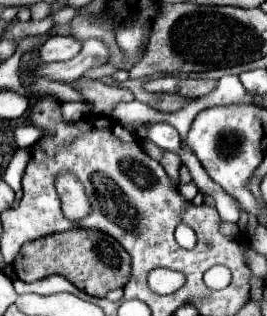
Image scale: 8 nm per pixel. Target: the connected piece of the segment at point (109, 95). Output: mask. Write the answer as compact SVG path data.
M76 80L70 82L74 90L78 90L84 98L88 98L94 106L92 112L98 116L110 116L114 104L118 102L130 102L134 100L134 94L128 88L118 88L118 86L106 86L98 80Z

